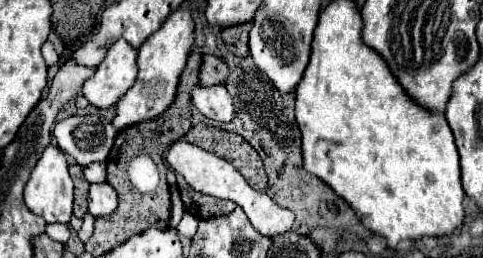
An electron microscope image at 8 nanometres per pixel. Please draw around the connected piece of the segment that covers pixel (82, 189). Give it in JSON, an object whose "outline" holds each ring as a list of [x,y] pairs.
{"outline":[[[78,164],[70,166],[70,176],[74,180],[74,216],[82,218],[88,208],[86,208],[86,198],[88,198],[88,186],[90,182],[84,178],[84,172]]]}

